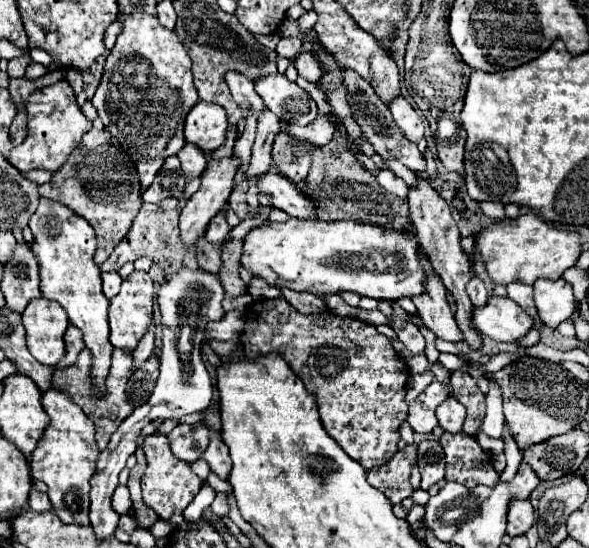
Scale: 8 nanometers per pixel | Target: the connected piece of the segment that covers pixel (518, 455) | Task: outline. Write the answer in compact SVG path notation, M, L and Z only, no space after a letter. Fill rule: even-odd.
M504 426L504 434L502 434L502 442L504 442L504 456L506 456L506 468L500 472L502 480L510 480L522 462L522 450L518 448L516 440L512 438L512 434L508 432L508 428Z

